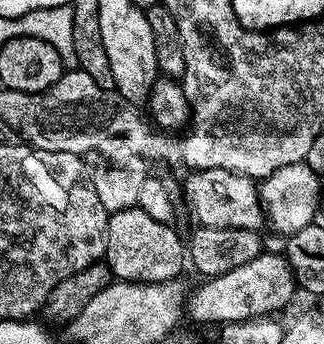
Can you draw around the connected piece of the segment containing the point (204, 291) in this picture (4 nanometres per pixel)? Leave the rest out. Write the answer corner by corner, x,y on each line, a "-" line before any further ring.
271,250
260,253
258,258
246,262
246,266
237,266
234,270
226,270
226,274
210,276
199,281
196,289
186,296
186,316
196,324
242,324
245,320
258,320
280,314
298,292
296,275
288,264
287,255

